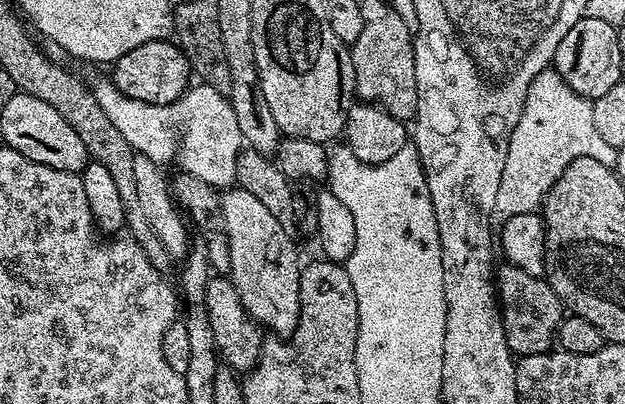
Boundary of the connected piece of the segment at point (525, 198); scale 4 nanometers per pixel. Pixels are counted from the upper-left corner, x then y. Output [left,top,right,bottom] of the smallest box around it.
[496,69,607,217]

